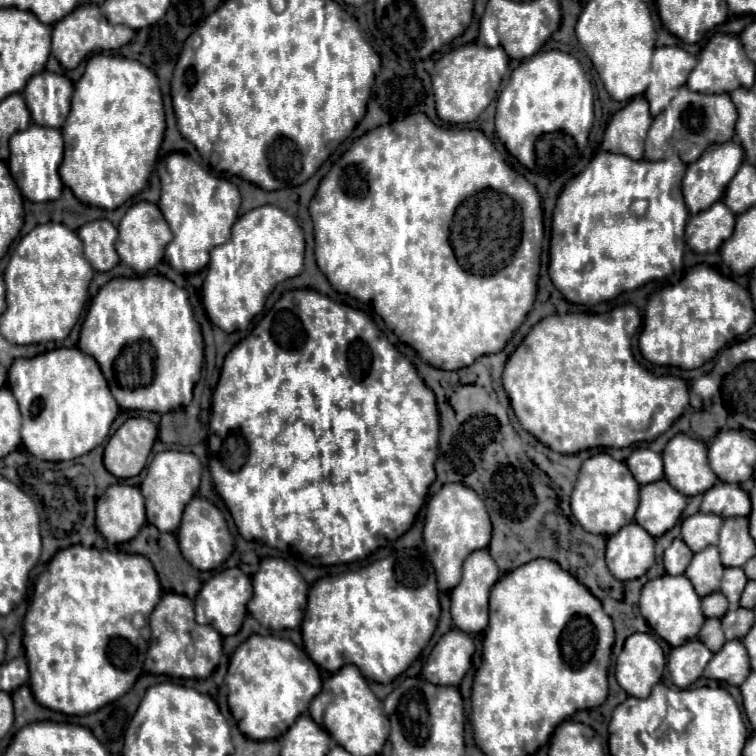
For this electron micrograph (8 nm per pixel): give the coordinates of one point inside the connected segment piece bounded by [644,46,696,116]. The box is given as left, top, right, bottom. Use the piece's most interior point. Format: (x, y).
(670, 66)

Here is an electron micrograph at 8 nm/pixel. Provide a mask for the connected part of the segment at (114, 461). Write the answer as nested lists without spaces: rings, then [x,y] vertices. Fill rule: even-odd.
[[[148,418],[126,420],[104,448],[104,464],[116,478],[130,478],[142,472],[156,442],[158,428]]]

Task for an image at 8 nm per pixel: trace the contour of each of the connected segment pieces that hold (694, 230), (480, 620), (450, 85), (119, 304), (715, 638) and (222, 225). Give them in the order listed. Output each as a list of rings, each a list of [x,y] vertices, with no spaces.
[[[714,202],[708,210],[690,216],[686,224],[686,242],[694,252],[716,252],[734,228],[734,212],[722,202]]]
[[[476,550],[464,560],[462,568],[462,580],[460,584],[450,592],[450,602],[452,602],[452,622],[466,634],[480,634],[488,626],[488,592],[500,578],[500,570],[488,550]]]
[[[472,42],[444,54],[436,62],[436,74],[432,78],[436,112],[440,120],[450,124],[466,124],[476,120],[496,96],[506,70],[508,70],[508,56],[502,48],[488,48]]]
[[[160,274],[112,278],[108,284],[104,284],[90,302],[84,324],[80,328],[78,348],[90,354],[100,364],[100,370],[108,380],[112,396],[124,410],[144,410],[164,414],[188,406],[204,362],[202,332],[198,322],[194,320],[188,294],[184,288],[176,286],[172,280]]]
[[[708,618],[708,620],[704,622],[698,638],[706,644],[708,650],[718,652],[718,650],[724,646],[724,642],[726,642],[724,632],[722,632],[722,626],[720,626],[720,620],[718,620],[718,618]]]
[[[172,152],[158,164],[158,178],[158,206],[174,234],[174,240],[164,252],[164,260],[182,274],[200,272],[210,260],[210,250],[228,240],[230,228],[238,218],[240,192],[232,182],[204,172],[188,154],[182,152]]]

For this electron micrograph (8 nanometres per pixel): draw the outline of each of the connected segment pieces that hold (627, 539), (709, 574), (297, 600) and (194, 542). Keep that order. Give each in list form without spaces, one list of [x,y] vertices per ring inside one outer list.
[[[636,522],[626,524],[608,538],[606,564],[618,580],[636,580],[644,576],[654,564],[654,538]]]
[[[708,546],[708,548],[696,552],[692,558],[692,564],[686,568],[684,574],[690,578],[698,596],[716,592],[720,588],[720,580],[724,574],[724,566],[720,562],[718,548]]]
[[[264,558],[260,562],[258,572],[252,576],[252,586],[254,586],[254,596],[248,602],[248,612],[266,628],[270,630],[286,630],[286,628],[298,628],[304,616],[306,608],[306,594],[308,594],[308,584],[300,576],[300,572],[286,560],[282,558]]]
[[[194,496],[188,502],[188,508],[184,510],[182,524],[180,524],[176,536],[178,536],[182,556],[198,570],[218,568],[222,562],[226,562],[226,558],[232,552],[232,536],[228,532],[228,526],[226,526],[222,512],[210,500],[202,498],[202,496]]]

